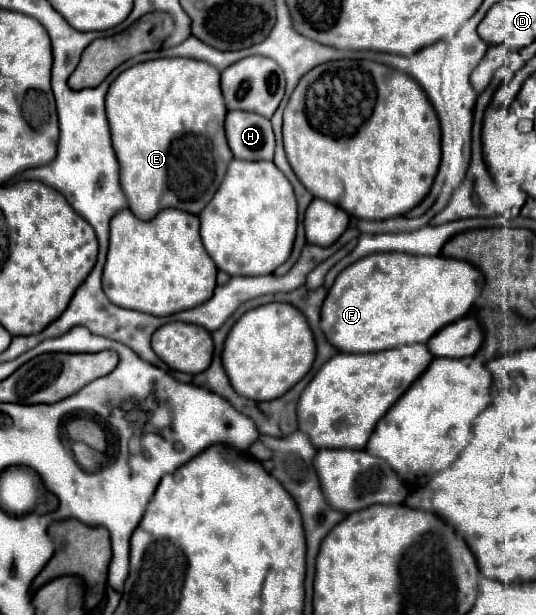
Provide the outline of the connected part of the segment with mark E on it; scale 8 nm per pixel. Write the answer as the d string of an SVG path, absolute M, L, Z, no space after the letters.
M159 57L159 59L153 59L153 61L145 61L145 63L139 63L139 65L129 67L127 71L123 71L111 83L111 87L107 91L105 105L107 105L109 125L111 125L113 147L115 147L119 165L121 165L121 187L123 187L127 199L129 199L129 209L139 219L153 219L159 211L163 211L167 207L181 209L181 211L187 211L187 213L197 215L213 199L217 187L221 185L221 181L225 177L225 169L227 169L229 161L233 159L233 153L231 153L231 149L227 145L227 139L225 139L225 127L223 127L227 109L225 109L221 87L219 87L219 71L215 71L215 67L211 67L209 63L203 63L203 61L197 61L197 59L187 59L187 57Z

